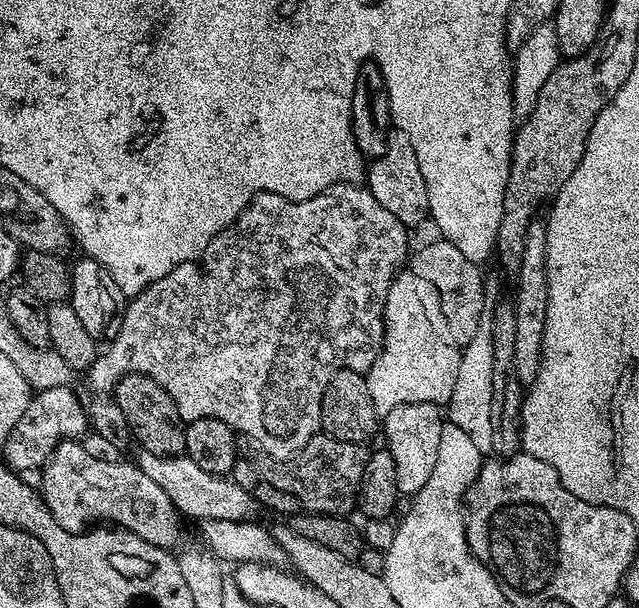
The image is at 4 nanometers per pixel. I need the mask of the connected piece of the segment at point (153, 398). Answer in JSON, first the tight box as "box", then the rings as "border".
{"box":[112,374,186,458],"border":[[[125,374],[114,385],[112,397],[120,412],[124,412],[124,420],[128,420],[128,428],[135,443],[139,442],[142,450],[152,452],[156,456],[177,458],[186,453],[186,428],[168,392],[143,374]]]}

